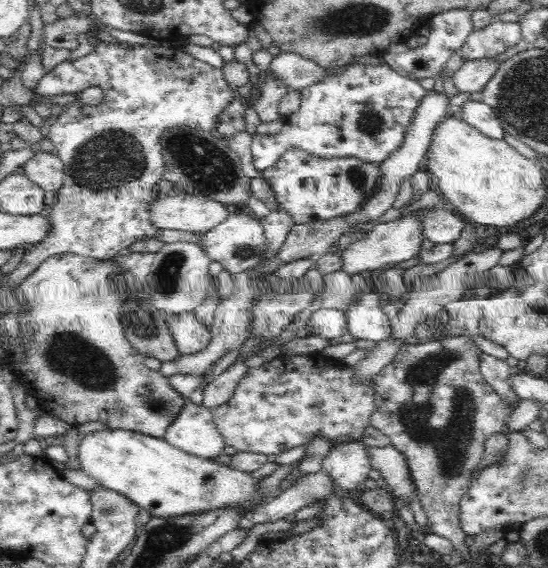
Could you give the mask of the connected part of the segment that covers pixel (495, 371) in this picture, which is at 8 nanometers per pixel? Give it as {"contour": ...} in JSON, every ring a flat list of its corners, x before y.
{"contour":[[481,353,479,368,487,384,490,384,497,391,497,394,505,400,506,406,514,409,518,405,519,398,513,392,508,381,510,373,507,362,495,356]]}

